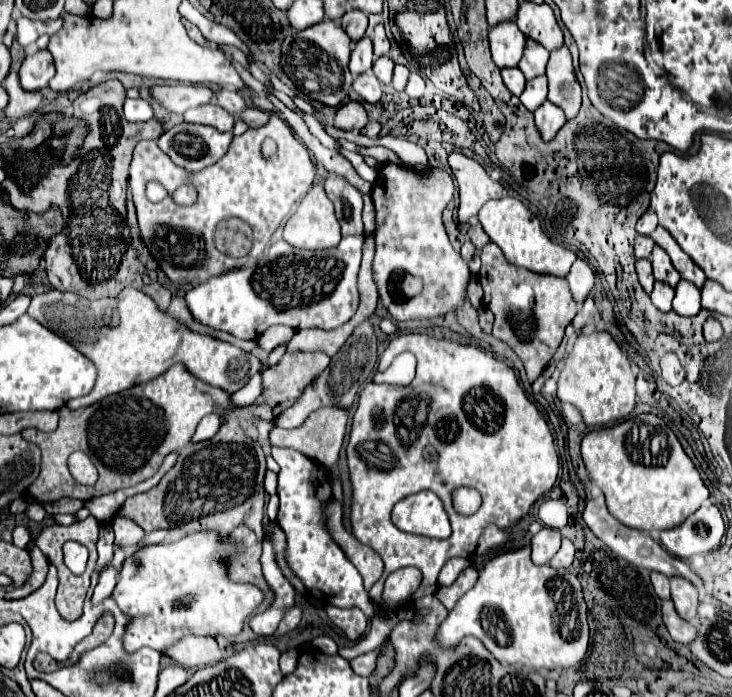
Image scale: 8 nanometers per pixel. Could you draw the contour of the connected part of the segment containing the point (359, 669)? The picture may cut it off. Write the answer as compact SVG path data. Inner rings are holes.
M386 640L380 647L375 649L373 653L365 653L365 655L359 655L355 659L351 659L351 669L357 673L357 675L363 675L363 677L369 677L375 669L375 659L379 655L381 647L388 643Z

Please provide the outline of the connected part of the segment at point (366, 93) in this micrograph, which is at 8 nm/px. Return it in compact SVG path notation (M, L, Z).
M371 71L359 75L353 81L353 89L369 103L377 103L381 99L381 83L377 81L377 77Z

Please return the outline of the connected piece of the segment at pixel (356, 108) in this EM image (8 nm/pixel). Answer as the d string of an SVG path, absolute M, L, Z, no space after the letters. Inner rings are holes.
M349 101L343 107L339 107L335 115L335 127L343 131L363 129L367 125L367 111L359 101Z

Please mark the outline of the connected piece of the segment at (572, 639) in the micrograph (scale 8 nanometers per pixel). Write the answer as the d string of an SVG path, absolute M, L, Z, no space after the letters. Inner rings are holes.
M529 545L501 553L485 563L477 583L459 599L437 629L435 641L443 649L453 649L467 635L477 637L499 663L525 663L535 671L579 667L585 663L589 649L583 587L579 579L567 571L535 565Z

